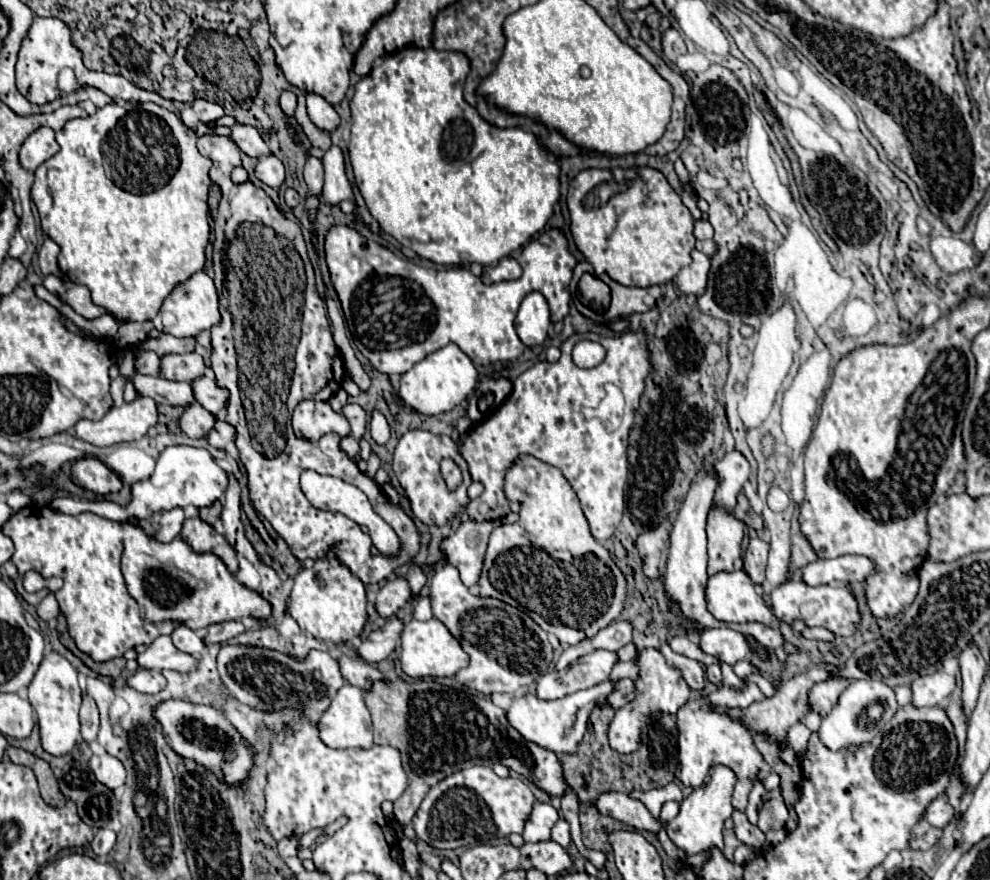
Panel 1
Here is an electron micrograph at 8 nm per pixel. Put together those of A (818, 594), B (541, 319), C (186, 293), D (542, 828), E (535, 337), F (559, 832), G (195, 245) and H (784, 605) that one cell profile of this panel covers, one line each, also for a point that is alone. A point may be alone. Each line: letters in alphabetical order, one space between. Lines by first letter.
A H
B E
C
D
F
G

